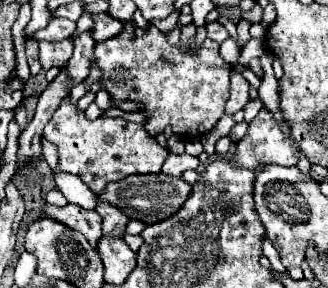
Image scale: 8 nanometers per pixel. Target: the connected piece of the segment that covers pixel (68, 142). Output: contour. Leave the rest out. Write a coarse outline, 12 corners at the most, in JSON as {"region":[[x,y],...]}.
{"region":[[65,97],[43,137],[57,171],[95,193],[159,173],[169,151],[143,125],[89,121]]}

